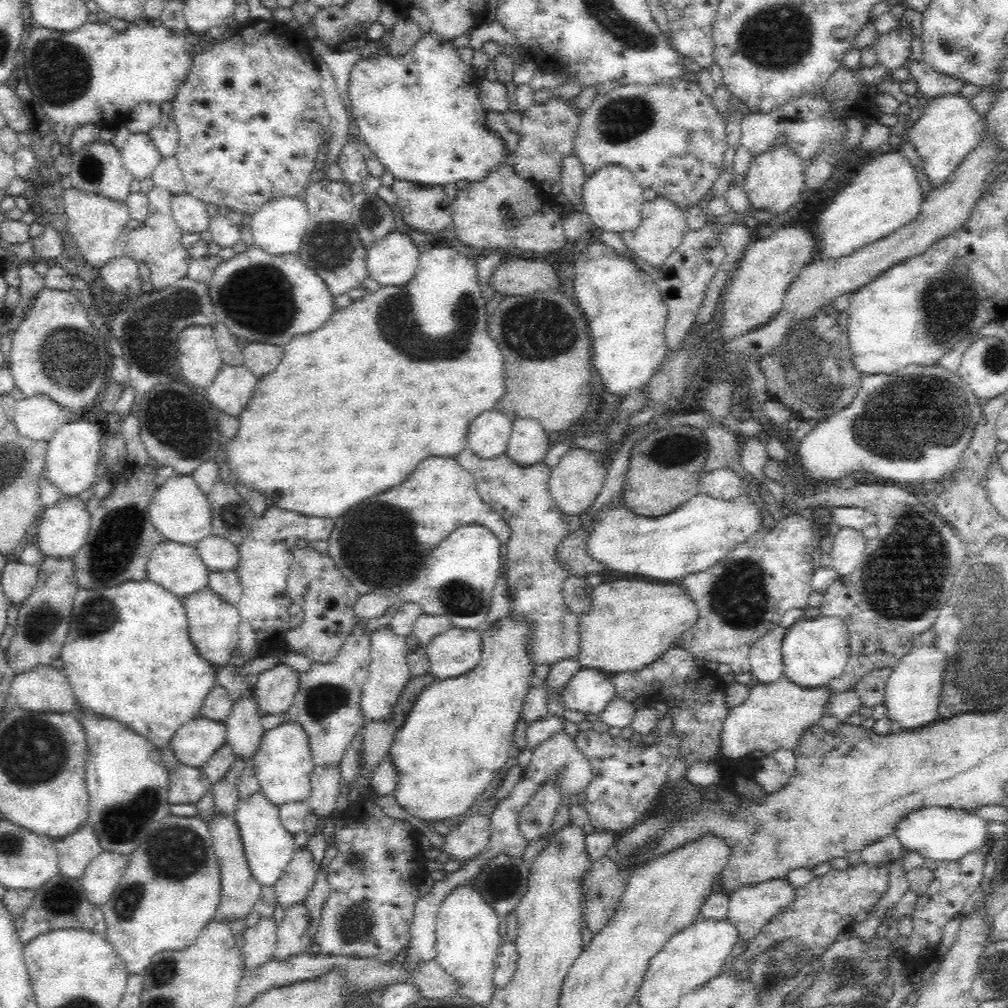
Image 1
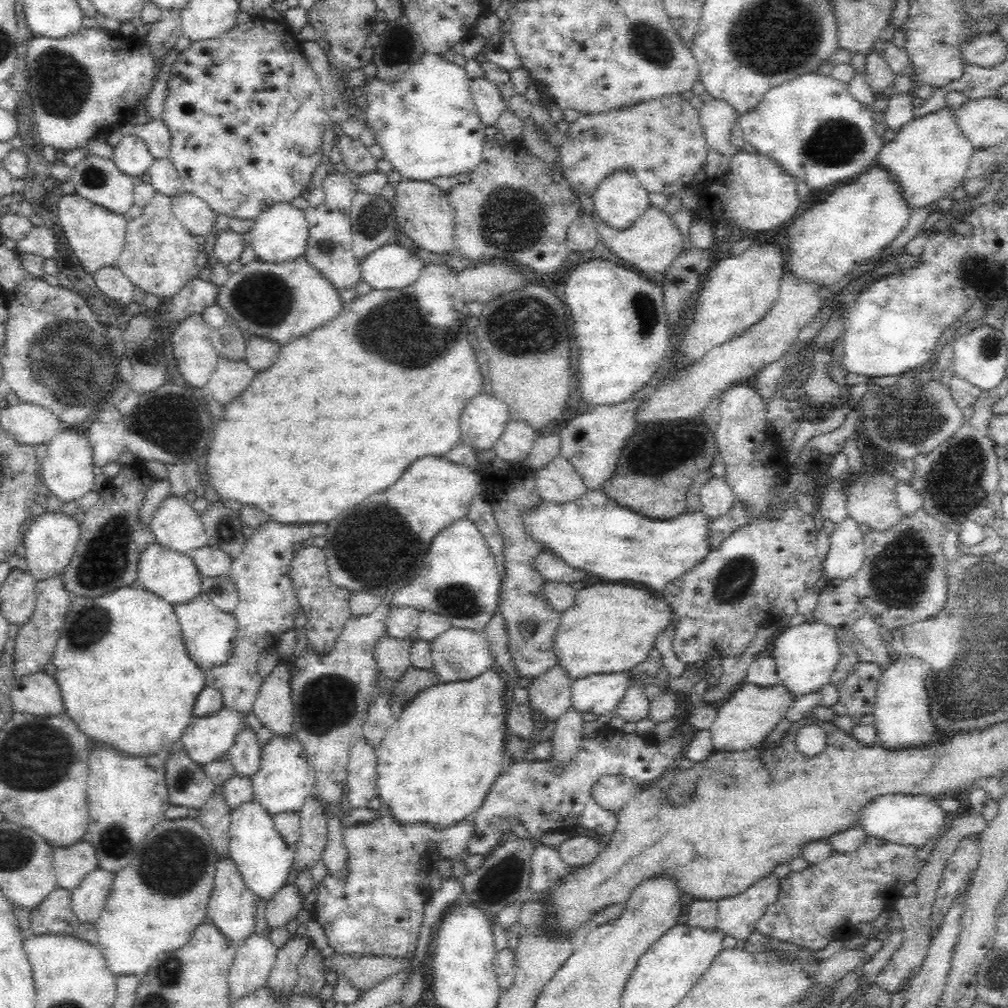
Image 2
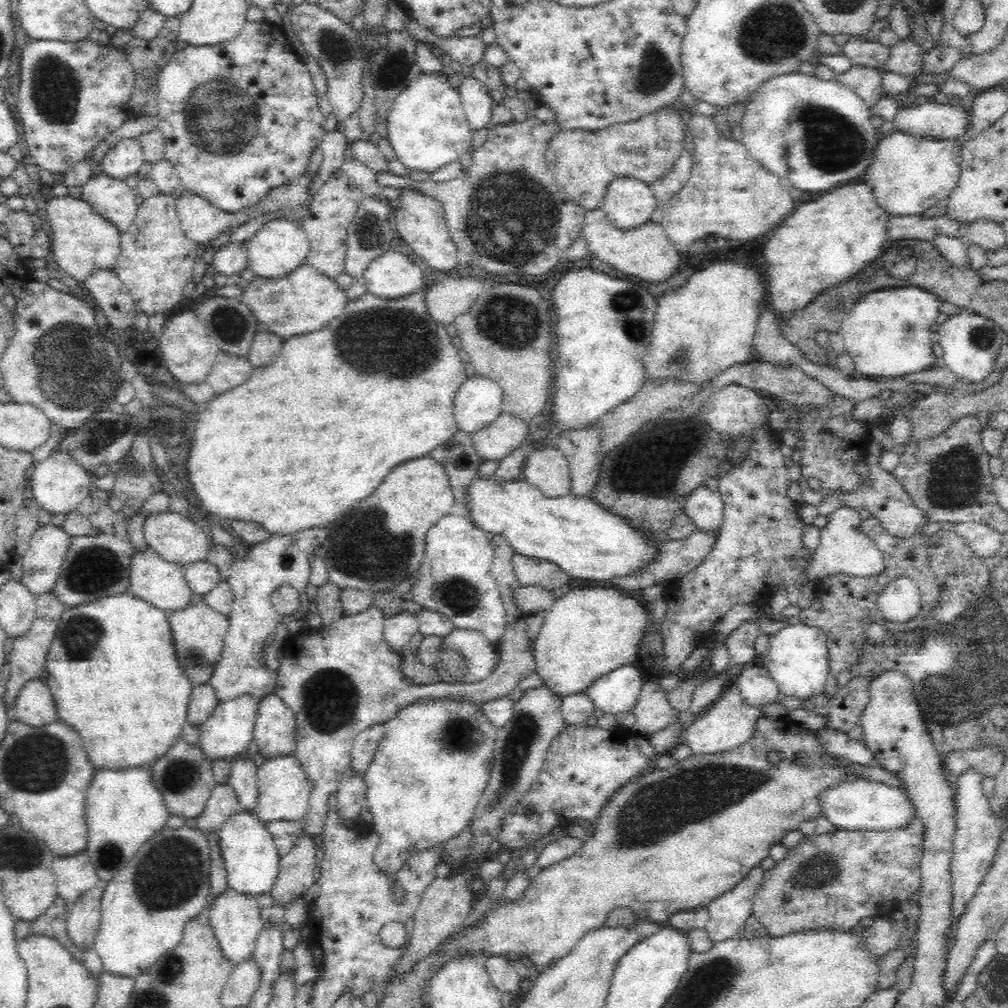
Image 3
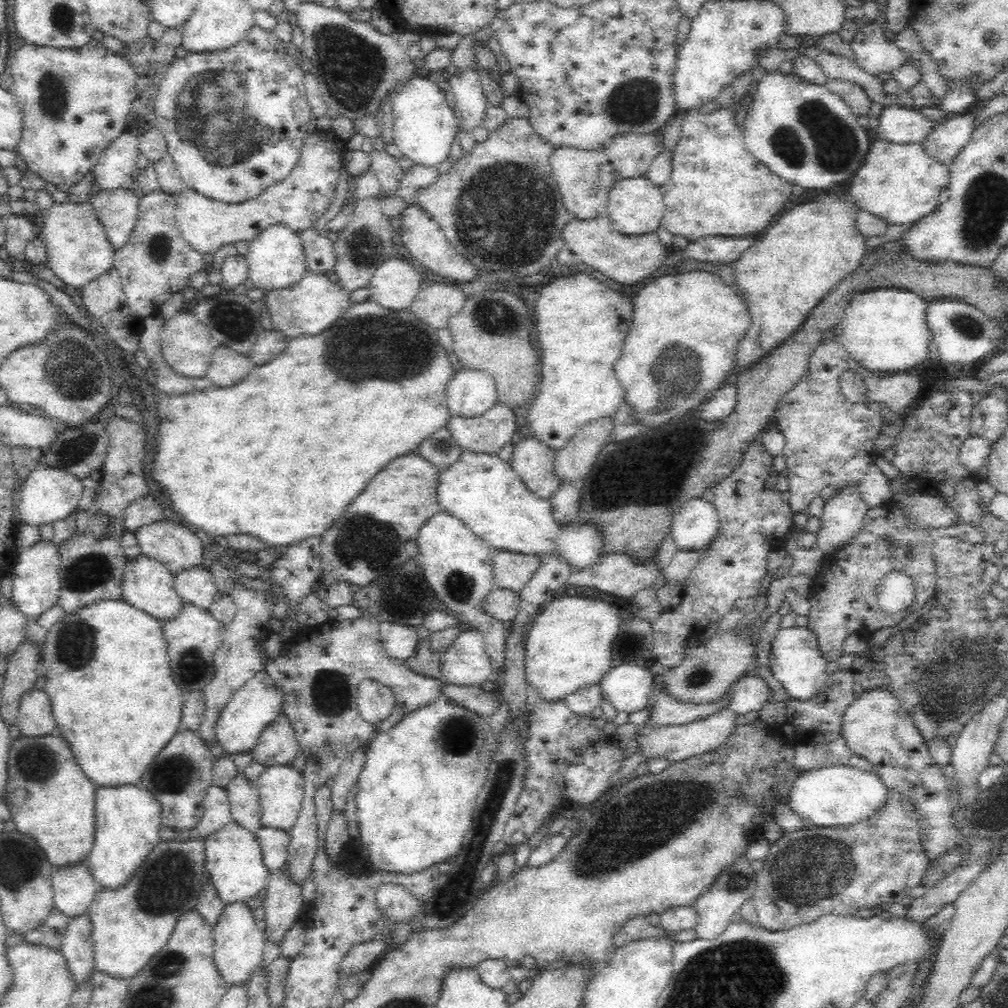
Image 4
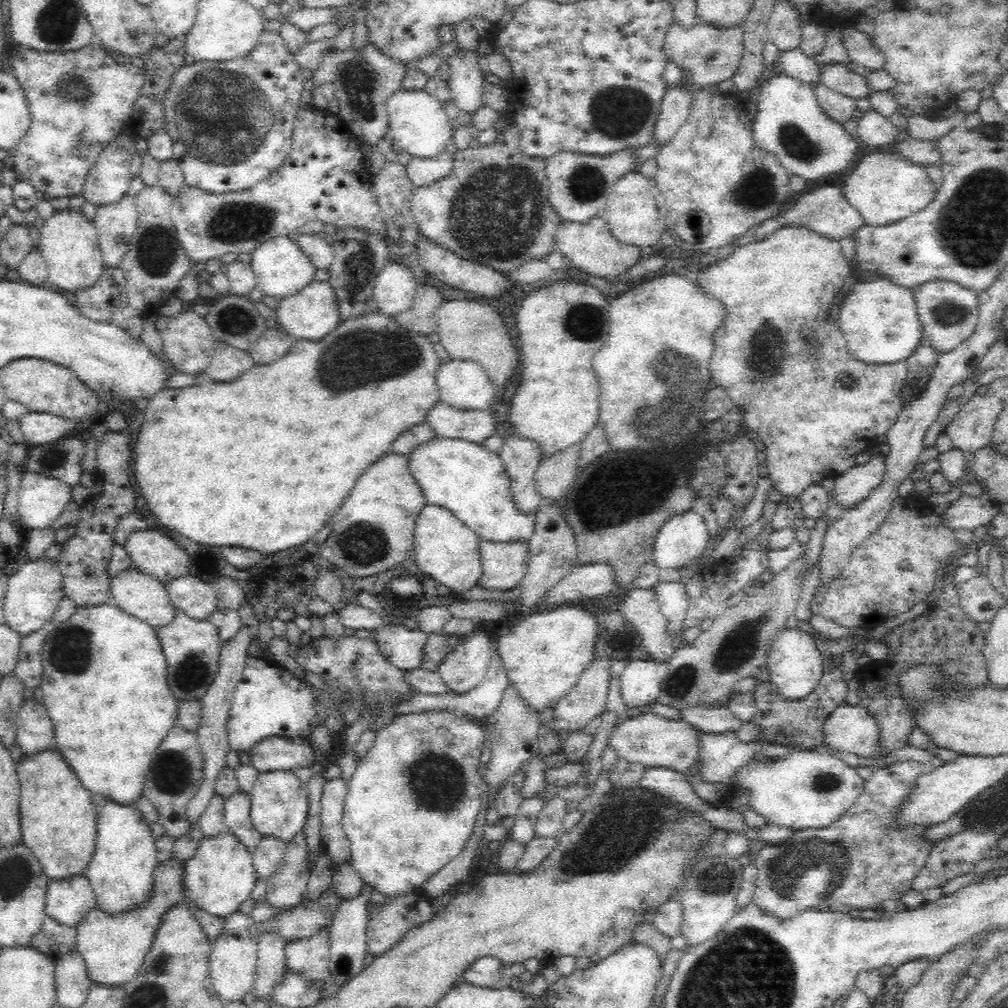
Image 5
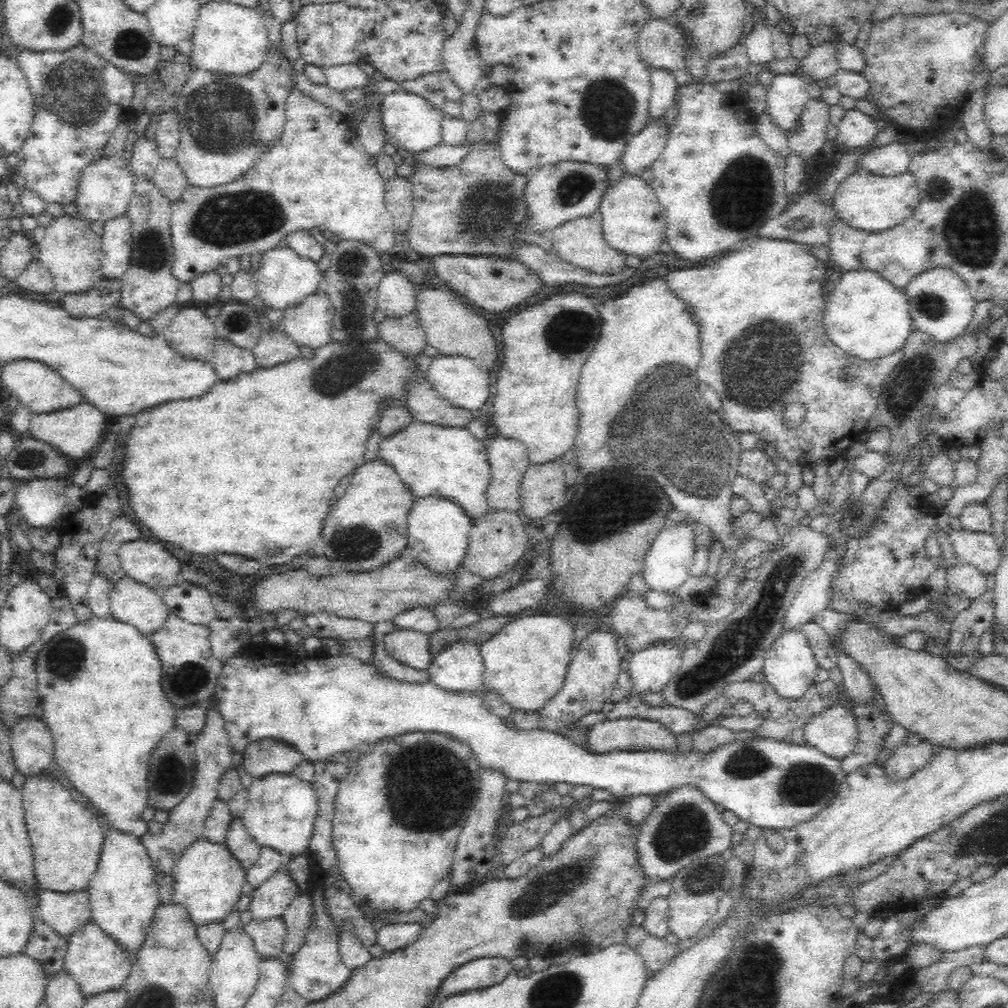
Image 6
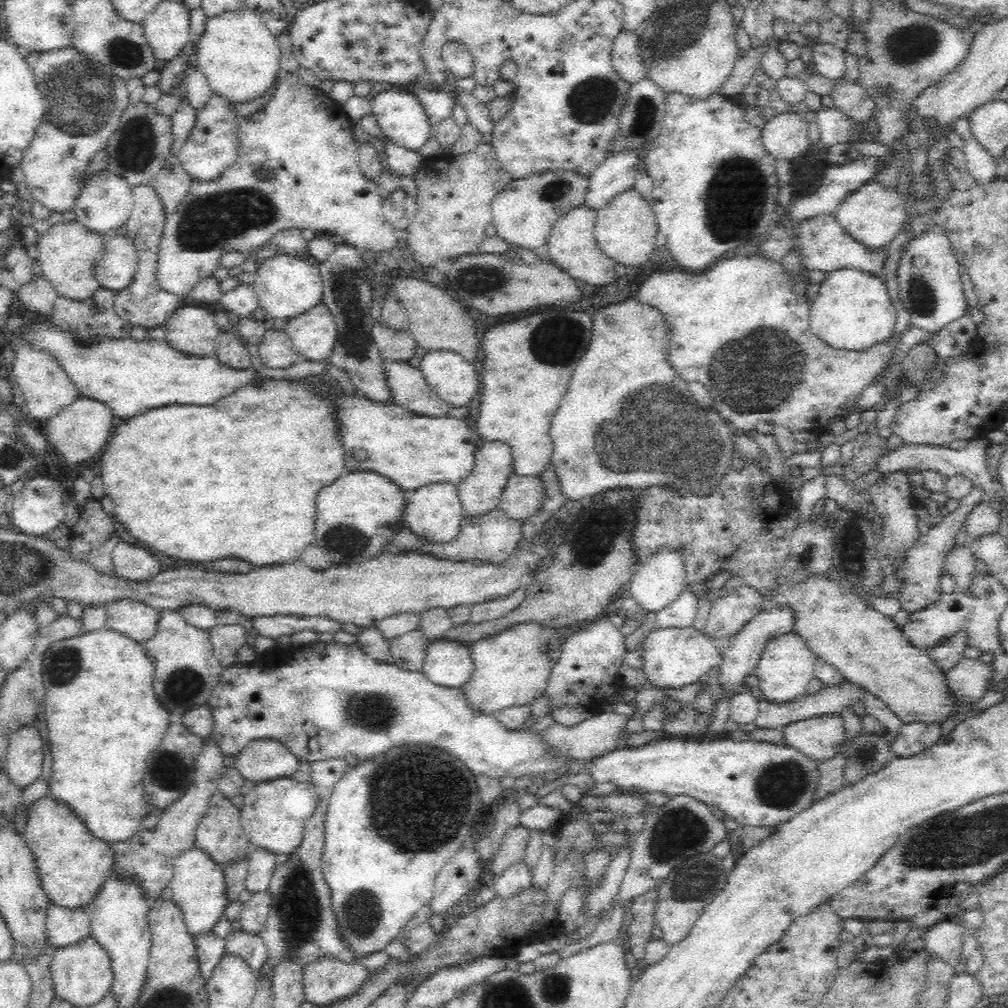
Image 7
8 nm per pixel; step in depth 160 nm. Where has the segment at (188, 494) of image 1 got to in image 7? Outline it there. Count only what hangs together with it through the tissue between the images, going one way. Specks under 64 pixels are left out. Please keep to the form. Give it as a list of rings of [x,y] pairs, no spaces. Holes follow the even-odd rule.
[[[118,540],[111,551],[113,573],[136,582],[150,579],[161,572],[157,558],[144,548]]]

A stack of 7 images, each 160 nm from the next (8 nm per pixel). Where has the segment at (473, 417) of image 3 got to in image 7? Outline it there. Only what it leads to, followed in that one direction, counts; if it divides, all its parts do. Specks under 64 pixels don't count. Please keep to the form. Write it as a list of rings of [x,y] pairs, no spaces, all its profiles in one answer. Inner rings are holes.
[[[427,349],[418,367],[424,381],[450,406],[467,406],[479,390],[474,365],[456,352]]]

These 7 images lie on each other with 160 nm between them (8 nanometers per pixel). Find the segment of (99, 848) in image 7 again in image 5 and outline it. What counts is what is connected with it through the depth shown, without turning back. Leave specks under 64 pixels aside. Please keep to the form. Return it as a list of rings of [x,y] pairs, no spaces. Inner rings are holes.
[[[56,750],[34,755],[32,758],[22,756],[16,770],[19,776],[23,844],[32,851],[48,880],[59,883],[85,876],[95,851],[98,834],[99,808],[90,800],[90,792],[76,780],[76,775],[70,771],[70,767]]]

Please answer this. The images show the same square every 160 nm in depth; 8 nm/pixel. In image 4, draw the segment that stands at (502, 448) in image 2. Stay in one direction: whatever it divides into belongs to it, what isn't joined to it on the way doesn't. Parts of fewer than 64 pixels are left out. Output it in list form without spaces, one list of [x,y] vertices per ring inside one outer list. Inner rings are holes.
[[[496,402],[476,416],[462,416],[449,412],[442,426],[452,440],[461,447],[478,452],[492,452],[511,440],[515,432],[512,407]]]

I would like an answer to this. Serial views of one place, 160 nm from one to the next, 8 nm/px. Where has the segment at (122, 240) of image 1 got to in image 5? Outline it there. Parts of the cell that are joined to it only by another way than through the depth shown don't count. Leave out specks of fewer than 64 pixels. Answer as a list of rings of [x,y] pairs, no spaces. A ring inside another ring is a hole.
[[[80,210],[56,211],[42,224],[38,251],[48,267],[48,286],[52,289],[79,291],[91,287],[102,274],[104,264],[97,239],[97,228]]]

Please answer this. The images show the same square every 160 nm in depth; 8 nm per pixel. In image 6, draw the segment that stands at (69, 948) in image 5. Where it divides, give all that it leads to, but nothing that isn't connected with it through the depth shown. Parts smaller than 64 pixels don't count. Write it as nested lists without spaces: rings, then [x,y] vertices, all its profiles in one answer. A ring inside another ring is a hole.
[[[34,913],[31,917],[30,932],[22,948],[22,953],[38,963],[44,975],[44,994],[42,1001],[45,1000],[45,988],[47,984],[59,973],[62,968],[64,950],[66,950],[67,939],[62,938],[52,928],[48,927],[44,919]]]

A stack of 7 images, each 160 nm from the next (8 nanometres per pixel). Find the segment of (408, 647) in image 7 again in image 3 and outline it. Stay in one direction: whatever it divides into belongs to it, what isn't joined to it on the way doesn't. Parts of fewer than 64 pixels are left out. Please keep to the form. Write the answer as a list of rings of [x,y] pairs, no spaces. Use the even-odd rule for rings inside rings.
[[[402,613],[391,618],[384,618],[382,636],[390,650],[400,656],[404,647],[410,644],[412,635],[419,631],[416,616]]]

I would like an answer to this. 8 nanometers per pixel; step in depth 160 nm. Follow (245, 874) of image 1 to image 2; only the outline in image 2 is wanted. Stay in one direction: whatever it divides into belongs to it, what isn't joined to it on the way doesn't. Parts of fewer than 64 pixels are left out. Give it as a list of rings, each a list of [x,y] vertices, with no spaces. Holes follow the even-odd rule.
[[[226,859],[215,868],[215,883],[208,898],[206,914],[232,947],[242,947],[254,935],[256,902],[259,899],[244,886],[244,881],[240,880],[240,873],[236,871],[230,860]]]

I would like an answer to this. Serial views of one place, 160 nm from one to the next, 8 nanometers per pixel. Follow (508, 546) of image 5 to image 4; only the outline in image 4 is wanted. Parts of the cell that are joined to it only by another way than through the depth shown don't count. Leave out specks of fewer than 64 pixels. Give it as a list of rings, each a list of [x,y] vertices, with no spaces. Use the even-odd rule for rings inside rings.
[[[494,549],[491,557],[493,585],[498,590],[517,592],[537,570],[537,554]]]

